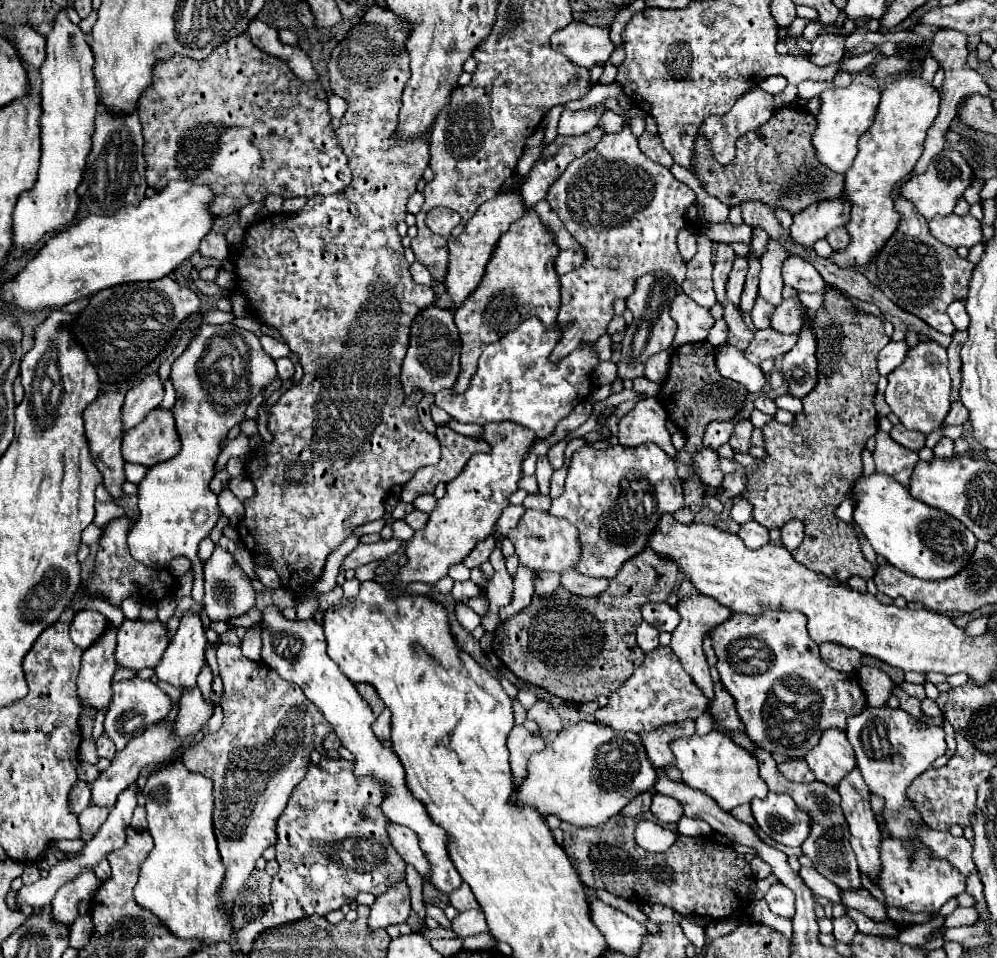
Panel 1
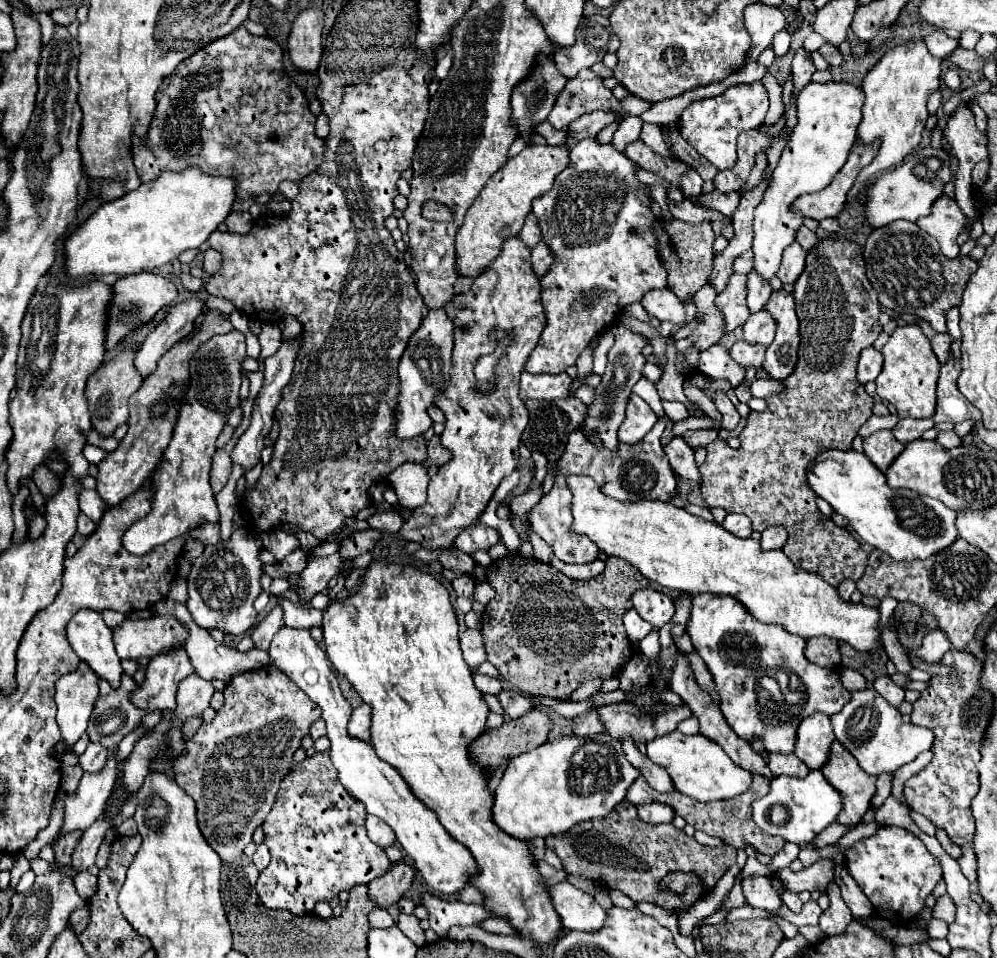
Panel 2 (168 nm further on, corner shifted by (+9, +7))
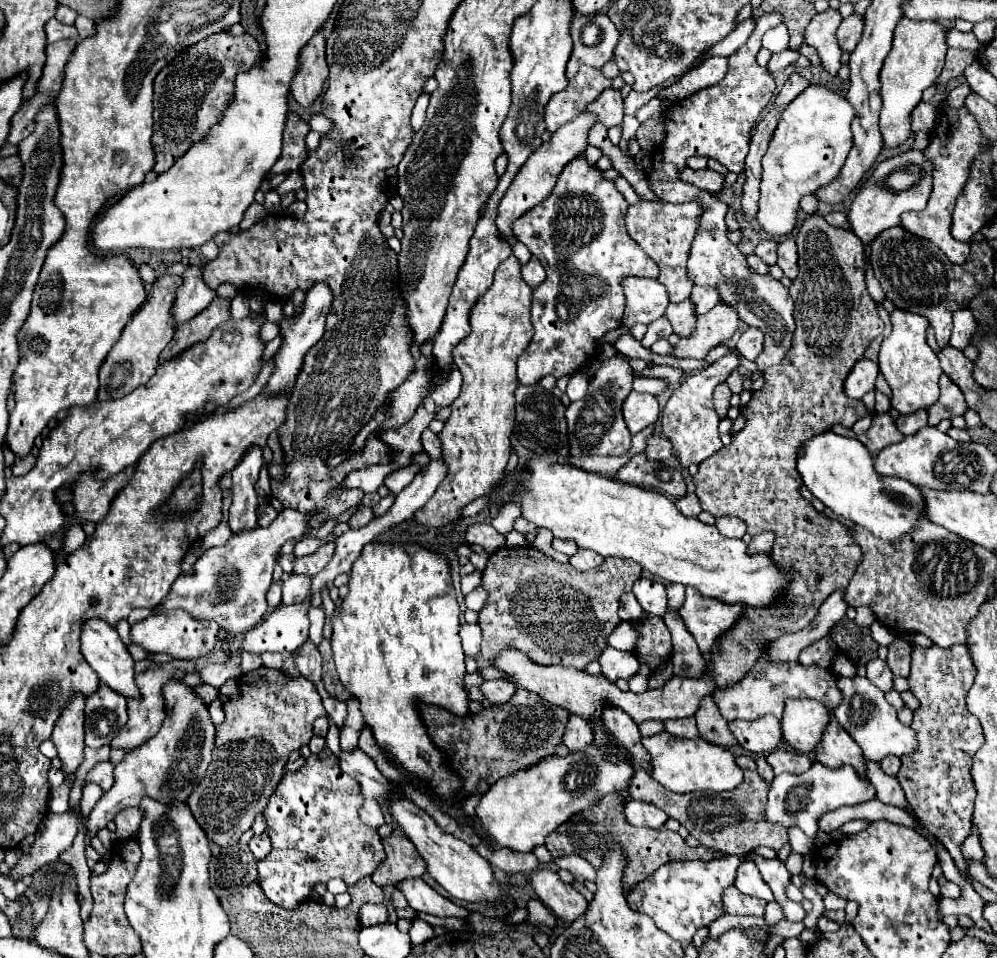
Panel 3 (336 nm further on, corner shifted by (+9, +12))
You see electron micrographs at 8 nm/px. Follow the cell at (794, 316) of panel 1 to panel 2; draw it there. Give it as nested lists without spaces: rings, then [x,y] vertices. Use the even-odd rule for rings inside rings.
[[[767,311],[753,313],[743,325],[743,341],[755,345],[769,345],[775,337],[775,321]]]

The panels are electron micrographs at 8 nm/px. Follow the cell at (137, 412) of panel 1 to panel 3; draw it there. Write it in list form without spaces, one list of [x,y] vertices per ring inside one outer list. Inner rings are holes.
[[[189,266],[189,270],[183,274],[183,284],[179,286],[175,302],[171,306],[171,316],[175,326],[195,318],[211,304],[213,298],[215,292],[203,282],[199,266]]]

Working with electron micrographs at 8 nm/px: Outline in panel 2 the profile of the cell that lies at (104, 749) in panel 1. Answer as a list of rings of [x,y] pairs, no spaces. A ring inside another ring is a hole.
[[[89,743],[87,751],[79,757],[79,765],[87,773],[99,773],[107,765],[107,749],[101,743]]]

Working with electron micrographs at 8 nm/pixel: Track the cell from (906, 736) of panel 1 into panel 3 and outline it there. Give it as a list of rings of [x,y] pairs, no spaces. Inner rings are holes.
[[[839,678],[839,690],[843,692],[843,702],[833,710],[839,724],[849,732],[849,736],[861,746],[863,756],[871,762],[881,762],[885,756],[905,756],[913,754],[919,746],[915,738],[915,730],[901,724],[897,718],[897,710],[885,700],[883,692],[877,686],[871,686],[867,678]]]

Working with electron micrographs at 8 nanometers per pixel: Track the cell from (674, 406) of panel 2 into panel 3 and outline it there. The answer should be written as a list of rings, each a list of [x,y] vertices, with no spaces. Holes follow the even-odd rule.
[[[731,350],[727,356],[713,362],[711,368],[705,368],[703,372],[697,372],[697,374],[689,376],[685,382],[681,382],[681,386],[667,400],[667,404],[663,408],[663,416],[661,416],[661,426],[663,426],[663,434],[671,440],[673,450],[683,468],[687,468],[693,462],[701,464],[705,458],[709,458],[711,454],[721,450],[723,444],[719,440],[719,432],[717,432],[719,416],[715,414],[711,394],[713,394],[715,386],[725,382],[725,378],[739,366],[739,358],[741,358],[741,354],[737,350]]]

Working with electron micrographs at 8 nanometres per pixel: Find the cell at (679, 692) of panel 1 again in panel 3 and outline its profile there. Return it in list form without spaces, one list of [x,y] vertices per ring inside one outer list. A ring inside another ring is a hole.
[[[575,714],[569,716],[565,734],[563,734],[563,744],[567,750],[585,750],[587,744],[593,740],[593,728],[585,718],[579,718]]]

